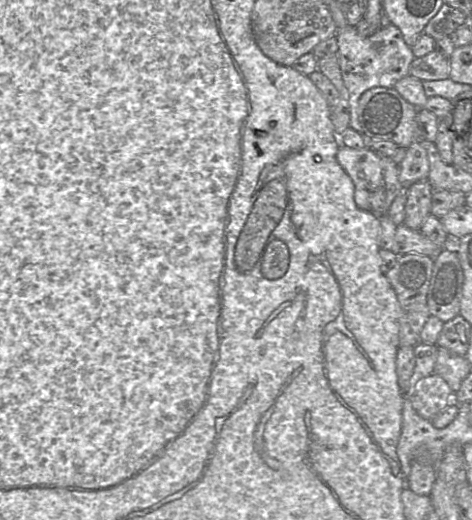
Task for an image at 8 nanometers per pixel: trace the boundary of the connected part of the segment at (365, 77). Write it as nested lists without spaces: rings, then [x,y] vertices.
[[[393,24],[378,29],[368,37],[360,36],[355,27],[337,28],[335,34],[339,50],[337,52],[344,84],[349,92],[350,127],[363,133],[358,119],[358,104],[361,95],[374,87],[393,88],[402,78],[409,75],[409,68],[415,58],[412,48],[406,44],[401,31]]]

